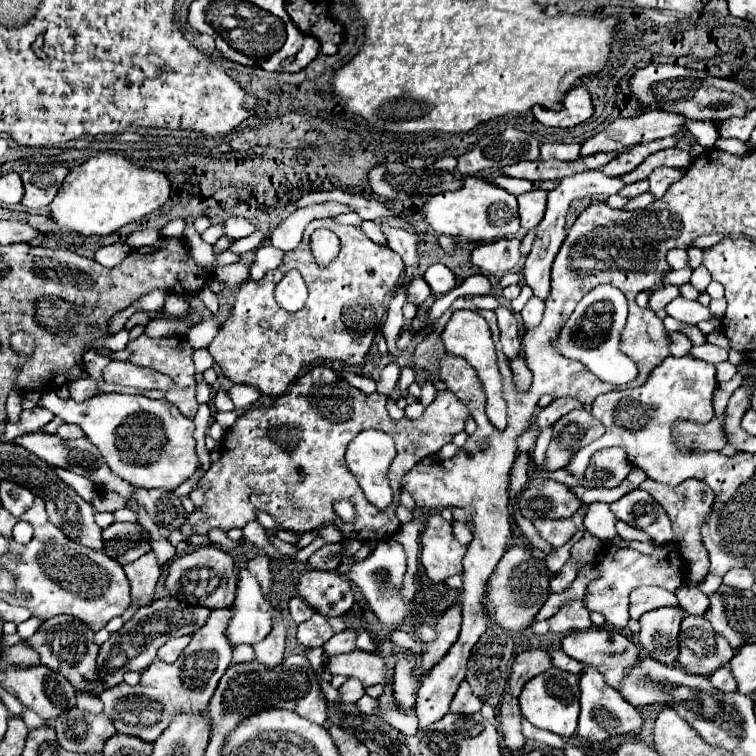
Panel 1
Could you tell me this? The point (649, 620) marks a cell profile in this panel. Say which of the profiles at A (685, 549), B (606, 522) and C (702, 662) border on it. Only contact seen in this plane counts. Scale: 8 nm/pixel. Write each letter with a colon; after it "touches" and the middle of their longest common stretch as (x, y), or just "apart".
A: apart
B: apart
C: touches (678, 641)

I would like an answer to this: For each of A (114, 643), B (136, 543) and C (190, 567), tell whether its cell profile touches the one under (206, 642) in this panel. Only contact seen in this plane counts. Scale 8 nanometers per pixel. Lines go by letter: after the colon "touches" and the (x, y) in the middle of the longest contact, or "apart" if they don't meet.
A: touches (203, 624)
B: apart
C: touches (221, 608)

